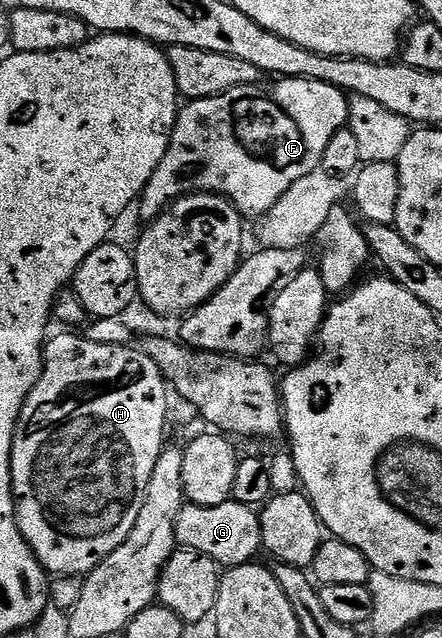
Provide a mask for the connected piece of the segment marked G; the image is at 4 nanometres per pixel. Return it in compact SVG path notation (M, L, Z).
M237 501L217 504L216 506L192 506L184 505L181 516L177 516L177 528L175 529L175 541L182 549L199 550L205 556L219 563L220 567L245 566L252 561L255 553L260 553L263 545L261 536L261 524L259 514L254 509Z

